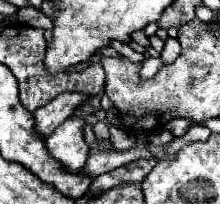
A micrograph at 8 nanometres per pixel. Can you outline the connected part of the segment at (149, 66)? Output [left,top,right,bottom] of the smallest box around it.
[140,57,163,81]

